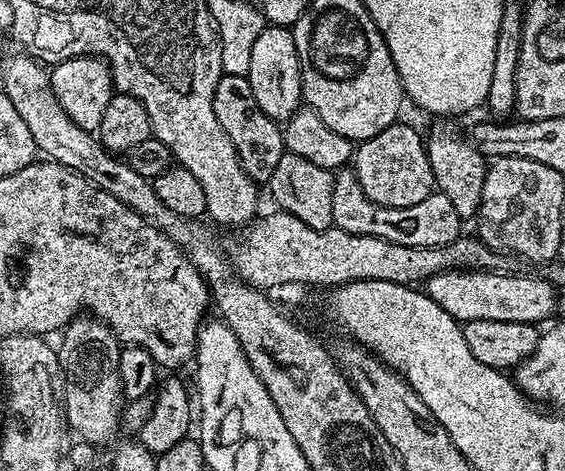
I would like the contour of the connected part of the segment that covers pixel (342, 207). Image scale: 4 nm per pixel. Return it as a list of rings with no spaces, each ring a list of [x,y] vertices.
[[[353,167],[337,169],[334,172],[332,186],[332,218],[334,227],[348,234],[364,234],[384,238],[384,242],[396,242],[400,246],[444,246],[457,240],[464,232],[464,221],[452,202],[444,198],[444,194],[435,190],[424,202],[416,202],[416,206],[407,208],[389,208],[372,202],[360,190],[360,182],[356,178]]]

